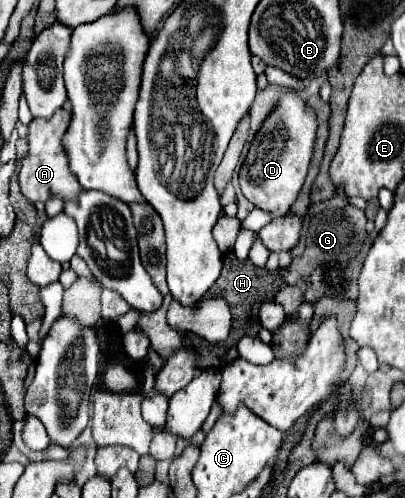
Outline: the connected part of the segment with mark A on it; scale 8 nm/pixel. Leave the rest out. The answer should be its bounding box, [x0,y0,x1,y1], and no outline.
[18,109,84,205]

